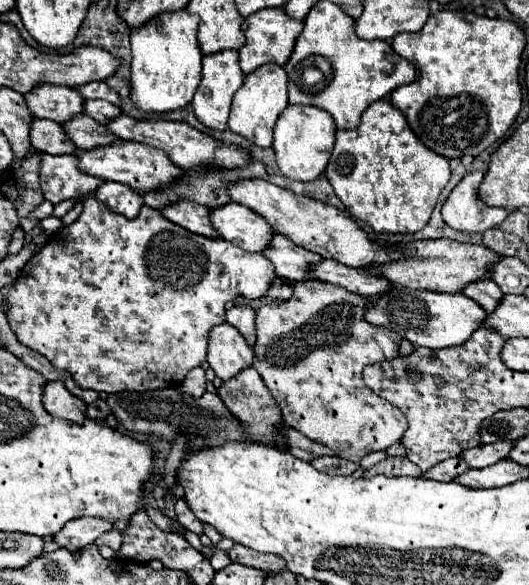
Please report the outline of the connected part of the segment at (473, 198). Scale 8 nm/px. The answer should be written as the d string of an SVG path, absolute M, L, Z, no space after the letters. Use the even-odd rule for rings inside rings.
M481 171L467 173L443 203L441 215L451 229L481 233L501 225L507 219L509 213L505 209L489 207L479 199L477 189L481 181L483 181Z

